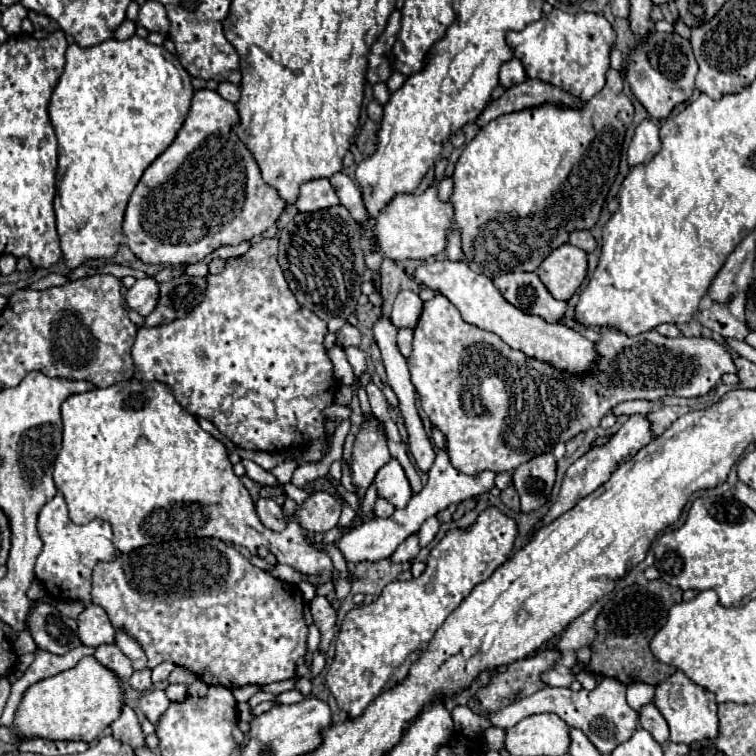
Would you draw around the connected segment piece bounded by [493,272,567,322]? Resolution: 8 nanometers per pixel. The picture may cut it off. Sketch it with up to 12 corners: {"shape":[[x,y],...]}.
{"shape":[[535,272],[493,280],[525,314],[559,322],[567,302],[555,300]]}

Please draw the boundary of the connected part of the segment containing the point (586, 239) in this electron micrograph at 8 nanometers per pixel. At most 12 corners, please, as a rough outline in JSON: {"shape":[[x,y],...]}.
{"shape":[[575,230],[569,244],[593,252],[597,242],[589,230]]}

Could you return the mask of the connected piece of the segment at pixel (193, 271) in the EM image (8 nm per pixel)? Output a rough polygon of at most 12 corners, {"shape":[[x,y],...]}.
{"shape":[[211,258],[187,266],[185,276],[207,276]]}

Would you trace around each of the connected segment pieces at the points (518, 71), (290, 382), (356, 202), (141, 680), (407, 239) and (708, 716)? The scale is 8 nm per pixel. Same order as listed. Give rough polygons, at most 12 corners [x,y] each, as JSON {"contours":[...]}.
{"contours":[[[511,58],[501,66],[501,86],[513,86],[523,78],[523,64]],[[265,238],[183,320],[141,326],[135,378],[237,448],[325,438],[327,322]],[[333,174],[341,204],[349,208],[357,222],[365,222],[361,192],[347,174]],[[145,668],[127,680],[133,690],[151,688],[151,670]],[[448,159],[423,194],[397,194],[377,218],[391,260],[445,250],[453,204],[437,196]],[[681,670],[657,686],[653,704],[671,742],[719,734],[715,694]]]}

